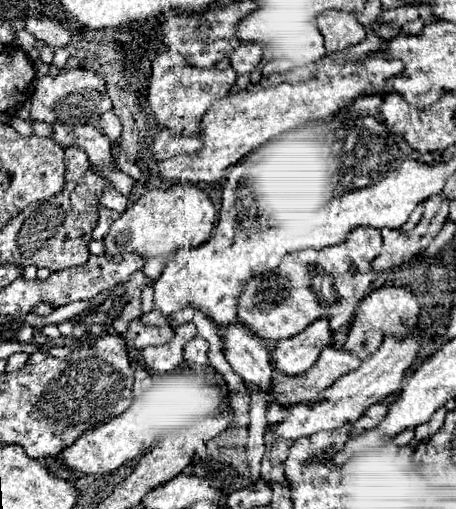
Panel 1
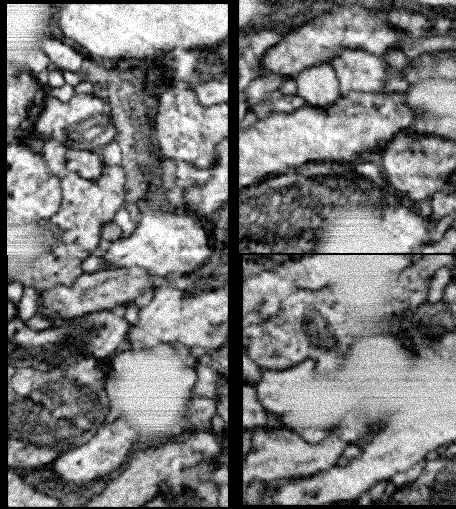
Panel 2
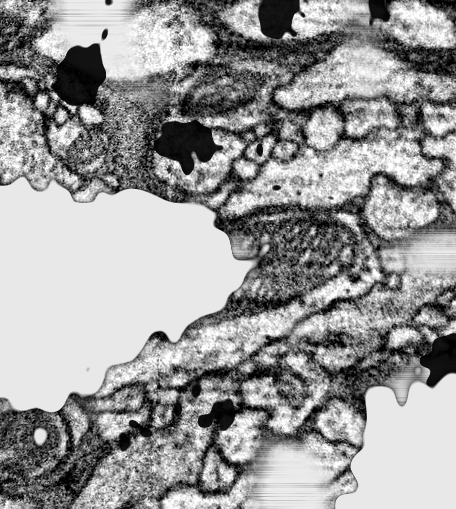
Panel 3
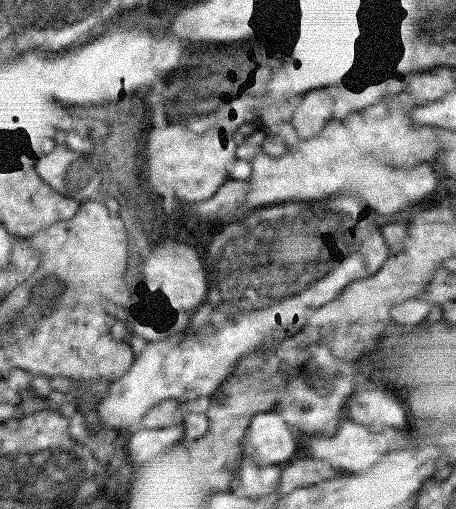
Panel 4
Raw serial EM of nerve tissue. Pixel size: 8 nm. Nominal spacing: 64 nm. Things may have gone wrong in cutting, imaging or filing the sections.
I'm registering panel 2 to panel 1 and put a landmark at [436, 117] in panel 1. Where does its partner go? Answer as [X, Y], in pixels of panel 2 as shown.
[440, 167]

